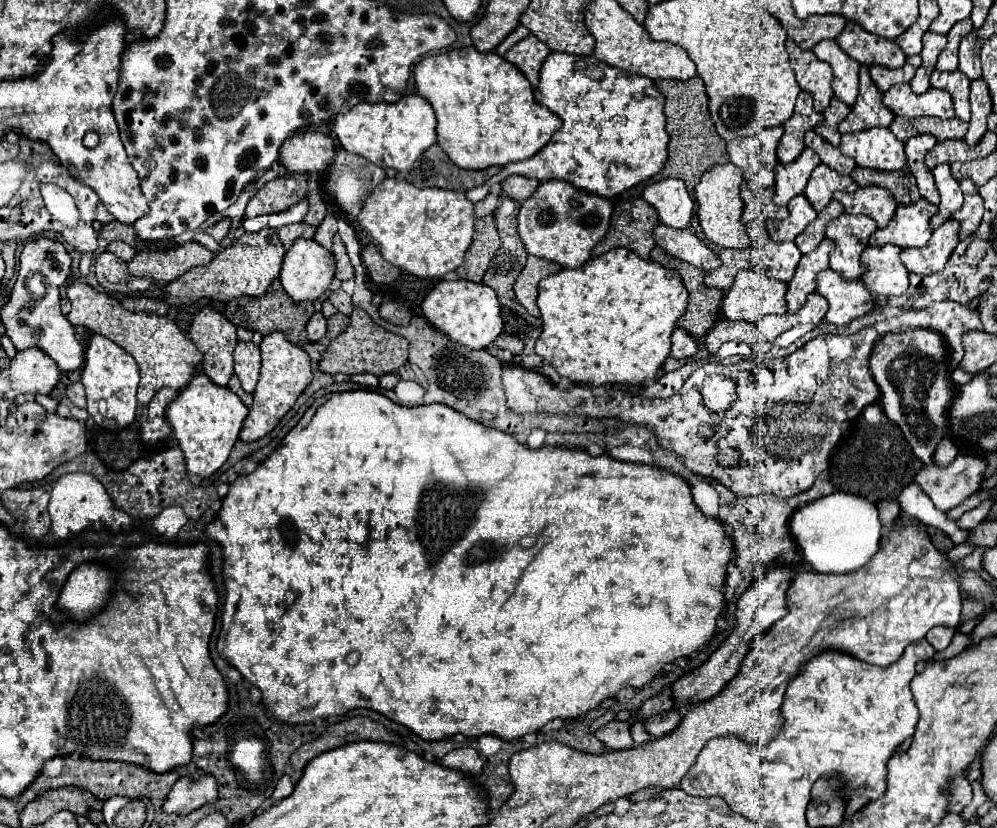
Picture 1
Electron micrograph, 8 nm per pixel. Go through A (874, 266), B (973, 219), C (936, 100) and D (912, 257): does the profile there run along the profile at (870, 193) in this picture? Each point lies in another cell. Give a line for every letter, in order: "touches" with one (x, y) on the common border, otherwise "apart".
A: apart
B: apart
C: apart
D: apart

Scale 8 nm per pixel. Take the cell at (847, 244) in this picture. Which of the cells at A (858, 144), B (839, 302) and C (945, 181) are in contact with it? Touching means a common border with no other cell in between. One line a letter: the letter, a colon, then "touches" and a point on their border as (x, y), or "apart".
A: apart
B: touches (842, 275)
C: apart

